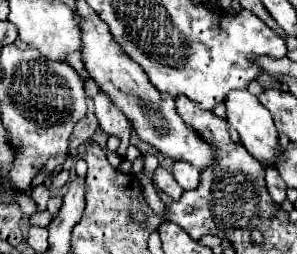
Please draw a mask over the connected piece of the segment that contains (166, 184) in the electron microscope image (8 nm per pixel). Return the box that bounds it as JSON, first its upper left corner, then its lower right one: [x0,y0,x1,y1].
[154,168,184,200]

